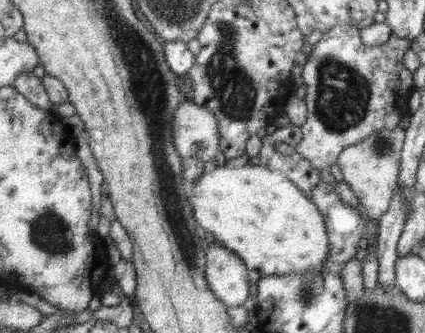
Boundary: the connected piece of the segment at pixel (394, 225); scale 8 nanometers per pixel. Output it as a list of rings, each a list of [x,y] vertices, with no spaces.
[[[396,186],[396,193],[388,205],[388,211],[377,220],[378,231],[375,242],[375,259],[377,264],[377,282],[380,285],[394,286],[394,267],[399,259],[396,254],[396,243],[400,239],[404,226],[404,201],[400,187]]]

